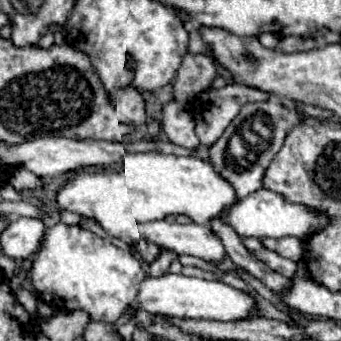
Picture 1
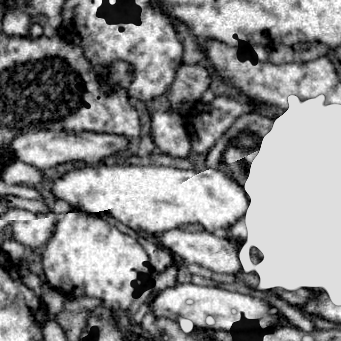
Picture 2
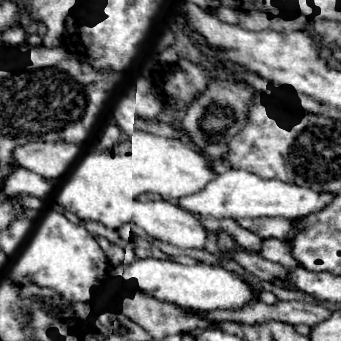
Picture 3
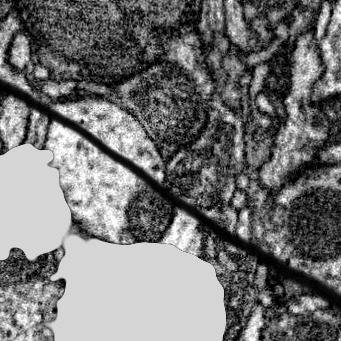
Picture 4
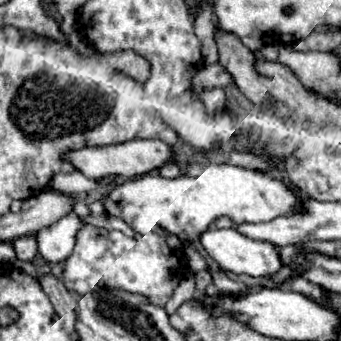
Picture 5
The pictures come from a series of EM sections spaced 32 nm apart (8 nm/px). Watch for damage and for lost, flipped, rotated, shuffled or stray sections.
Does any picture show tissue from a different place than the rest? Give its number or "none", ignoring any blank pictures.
4

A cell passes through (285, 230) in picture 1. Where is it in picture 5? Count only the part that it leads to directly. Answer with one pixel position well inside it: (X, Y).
(322, 221)

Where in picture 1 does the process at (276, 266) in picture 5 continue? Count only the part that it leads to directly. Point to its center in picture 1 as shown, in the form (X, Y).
(196, 240)

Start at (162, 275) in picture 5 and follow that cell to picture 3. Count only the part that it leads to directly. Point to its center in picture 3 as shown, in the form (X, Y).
(40, 245)

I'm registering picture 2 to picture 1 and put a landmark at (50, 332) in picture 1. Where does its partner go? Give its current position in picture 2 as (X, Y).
(58, 320)

